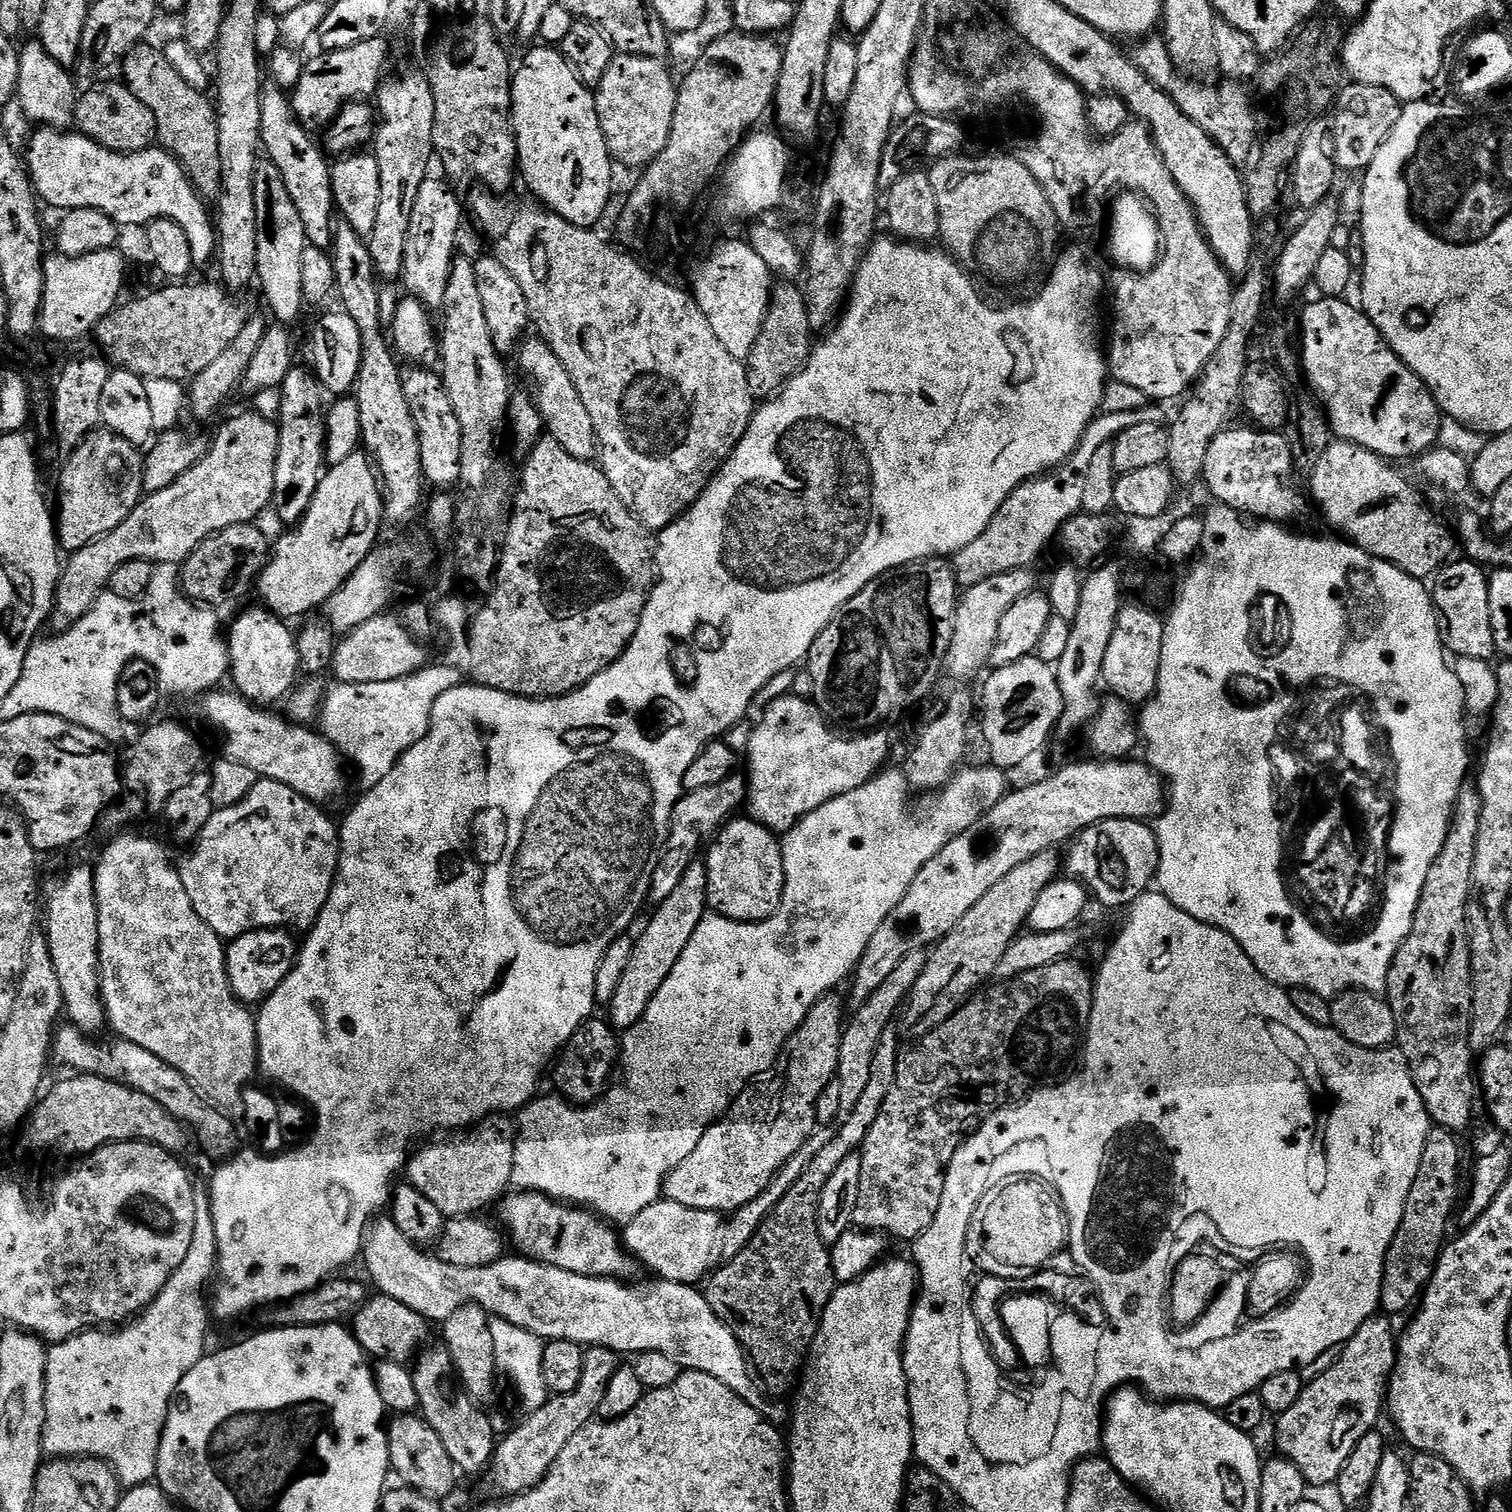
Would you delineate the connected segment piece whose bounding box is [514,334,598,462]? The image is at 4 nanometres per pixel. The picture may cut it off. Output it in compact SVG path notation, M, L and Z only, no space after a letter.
M532 334L520 341L515 356L521 374L528 379L527 387L532 399L536 401L536 409L544 423L544 432L552 436L554 442L566 450L566 454L579 460L595 461L598 449L594 422L590 422L590 413L578 395L578 386L574 386L570 374L566 374L566 366L562 366L558 354L554 354L554 350L550 350L550 346L539 335Z

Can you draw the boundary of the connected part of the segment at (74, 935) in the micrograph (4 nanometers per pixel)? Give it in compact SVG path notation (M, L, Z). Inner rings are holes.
M72 868L65 876L60 876L52 884L52 889L47 889L46 892L46 904L48 900L48 929L46 929L46 935L48 937L48 949L50 950L50 956L54 958L54 968L58 974L58 982L62 982L62 994L64 995L64 1002L66 1005L66 1016L69 1020L71 1027L82 1030L85 1034L100 1034L103 1028L106 1028L106 1013L104 1010L104 1002L100 989L100 939L98 938L98 902L96 901L96 877L93 869L88 868Z

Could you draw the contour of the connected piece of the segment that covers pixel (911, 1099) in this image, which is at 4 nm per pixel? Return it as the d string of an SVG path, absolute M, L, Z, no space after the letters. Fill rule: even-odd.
M1065 958L1054 962L1050 966L1042 966L1042 970L1030 970L1026 974L1016 976L1007 982L996 982L983 990L977 991L967 1004L960 1005L956 1012L947 1020L942 1022L926 1035L915 1041L913 1048L905 1047L900 1054L896 1081L882 1106L882 1114L878 1114L878 1122L870 1126L870 1134L866 1134L864 1147L860 1149L862 1158L862 1182L858 1186L858 1206L854 1206L853 1225L857 1229L866 1232L879 1232L889 1237L897 1236L900 1240L914 1242L926 1230L930 1230L930 1222L934 1222L934 1214L938 1214L938 1206L942 1202L942 1186L944 1185L944 1174L948 1170L948 1164L954 1158L965 1140L972 1135L976 1129L983 1126L989 1116L993 1116L999 1108L1005 1107L1008 1092L1015 1088L1028 1088L1035 1090L1041 1086L1051 1086L1061 1083L1077 1071L1082 1060L1085 1040L1088 1035L1088 1023L1092 1017L1092 993L1094 991L1094 976L1087 972L1076 958Z

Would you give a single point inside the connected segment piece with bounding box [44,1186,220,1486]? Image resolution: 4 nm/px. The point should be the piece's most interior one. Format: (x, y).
(107, 1391)

